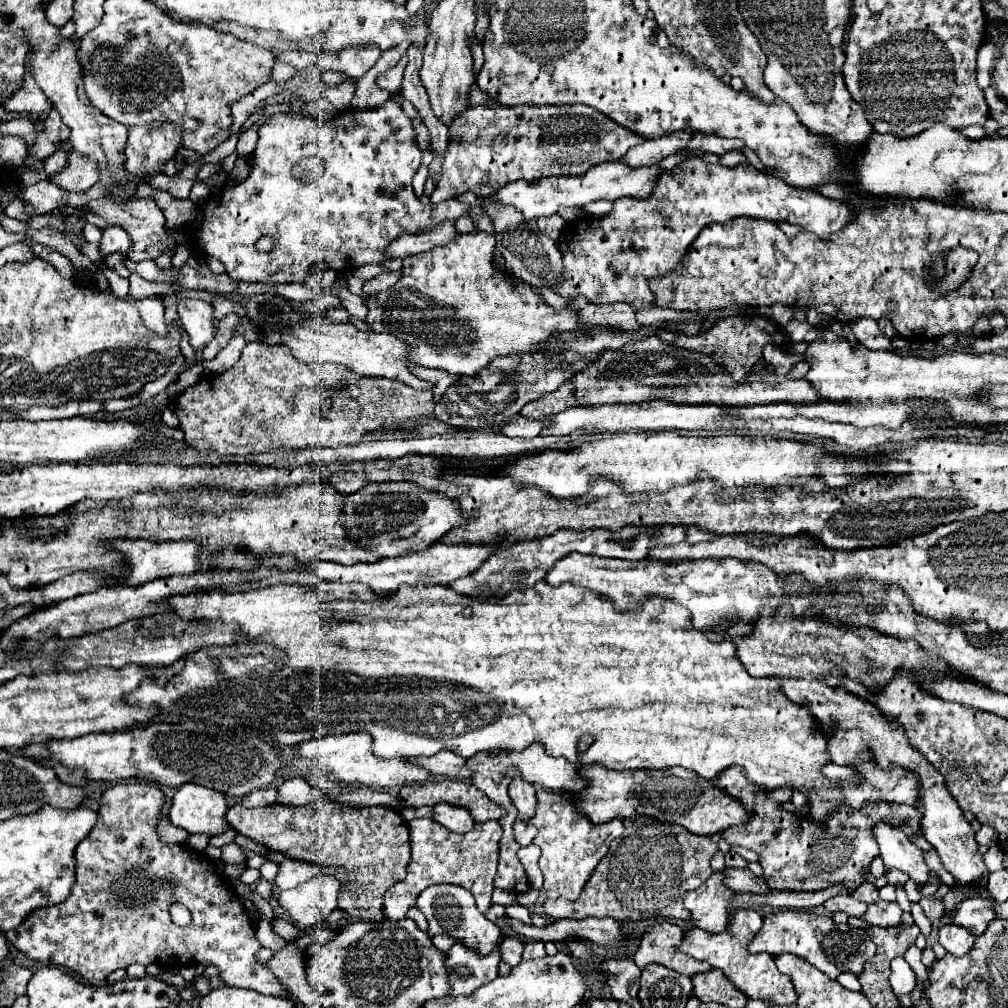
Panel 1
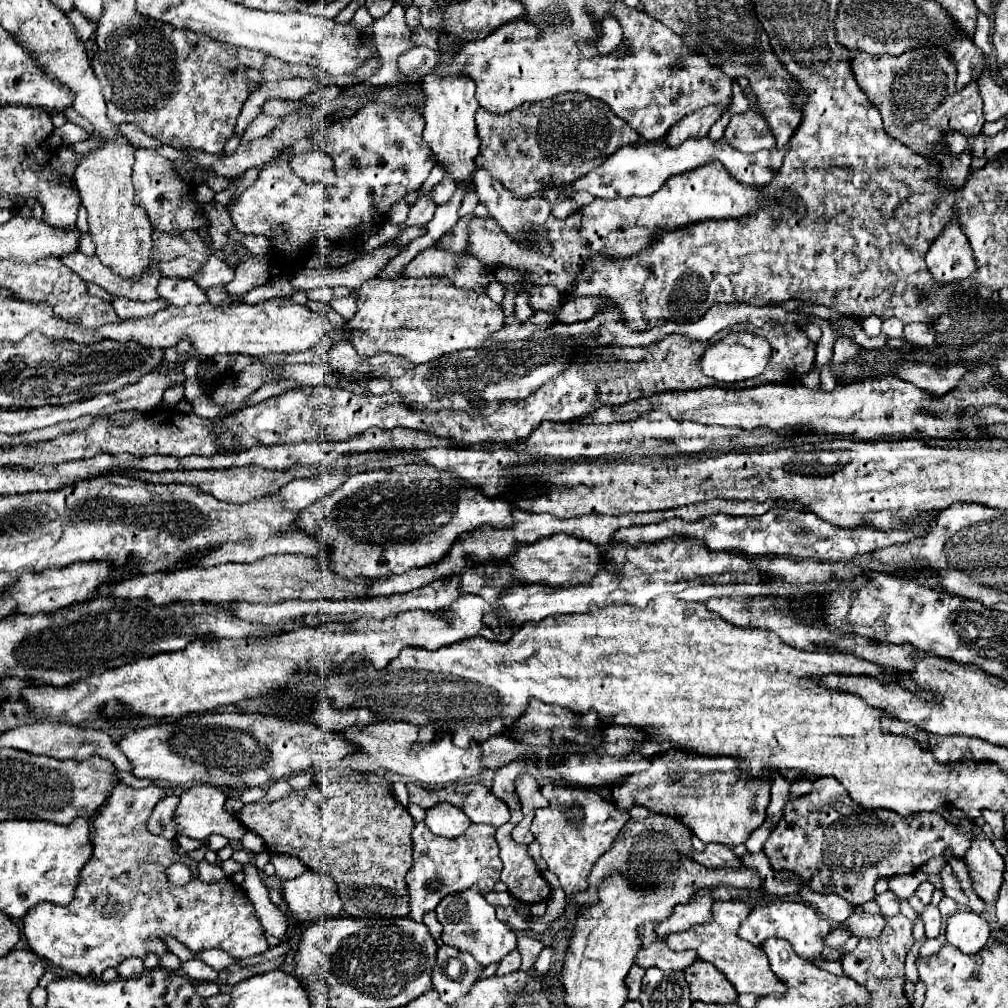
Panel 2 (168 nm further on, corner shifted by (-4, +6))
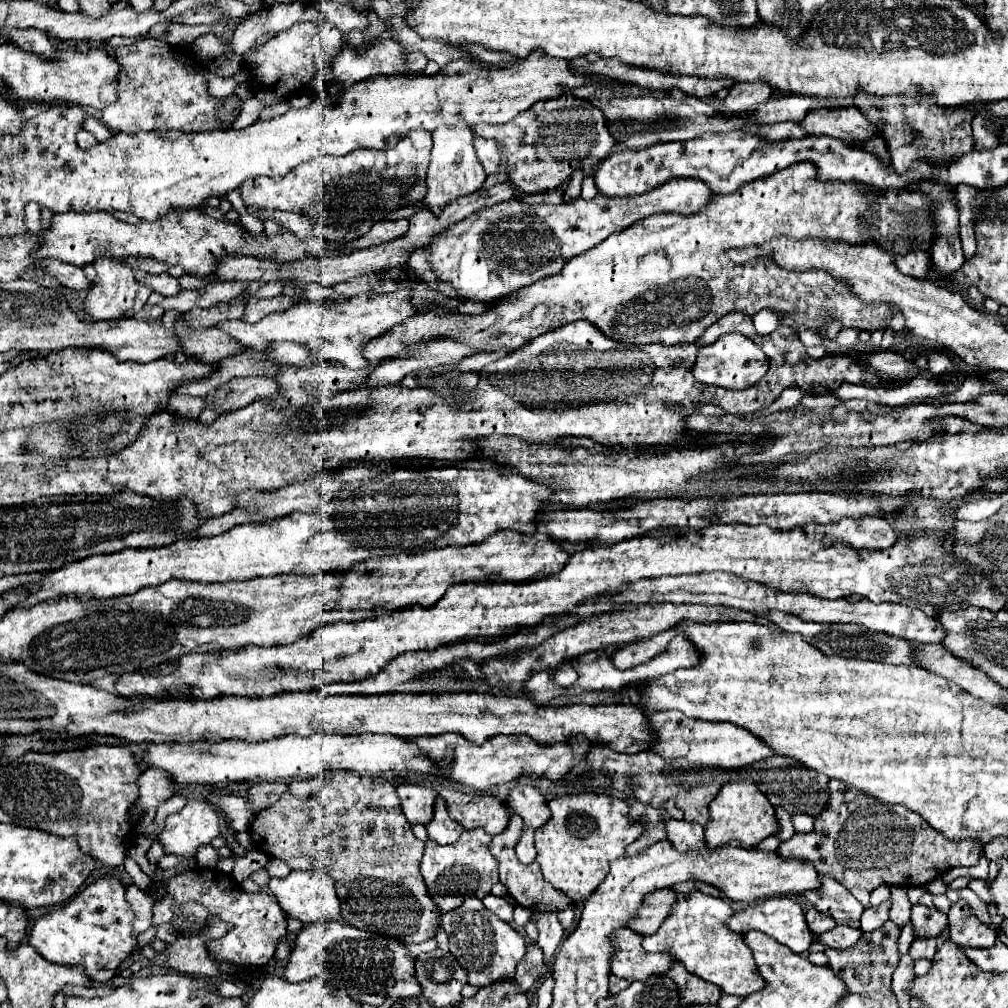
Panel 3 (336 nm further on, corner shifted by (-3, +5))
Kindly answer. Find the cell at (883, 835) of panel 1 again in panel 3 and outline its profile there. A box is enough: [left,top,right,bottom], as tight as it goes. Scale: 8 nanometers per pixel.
[957,888,991,926]

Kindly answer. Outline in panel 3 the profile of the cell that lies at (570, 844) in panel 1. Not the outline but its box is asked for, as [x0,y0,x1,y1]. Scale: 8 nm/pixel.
[535,792,643,902]

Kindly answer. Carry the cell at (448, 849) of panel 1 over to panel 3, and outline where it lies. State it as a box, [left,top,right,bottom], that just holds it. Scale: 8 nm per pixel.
[419,828,499,914]

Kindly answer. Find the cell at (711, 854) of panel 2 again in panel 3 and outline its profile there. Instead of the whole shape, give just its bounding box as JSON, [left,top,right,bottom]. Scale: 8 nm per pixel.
[667,820,703,850]

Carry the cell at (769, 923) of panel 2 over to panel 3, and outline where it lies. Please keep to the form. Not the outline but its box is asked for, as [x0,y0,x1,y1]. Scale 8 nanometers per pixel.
[727,898,813,954]

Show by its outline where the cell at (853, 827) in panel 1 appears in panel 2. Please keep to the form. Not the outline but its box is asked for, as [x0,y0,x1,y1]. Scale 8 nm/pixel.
[768,777,972,905]

